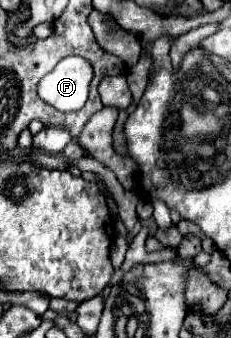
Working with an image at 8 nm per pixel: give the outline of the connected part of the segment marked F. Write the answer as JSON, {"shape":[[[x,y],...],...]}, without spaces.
{"shape":[[[65,57],[39,81],[37,95],[57,111],[79,111],[89,97],[91,79],[93,67],[85,57]]]}

